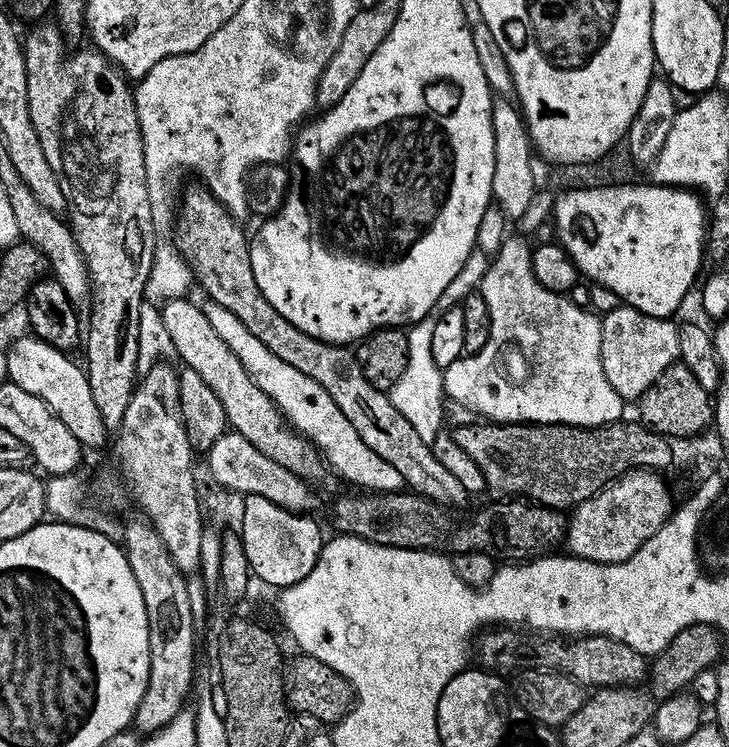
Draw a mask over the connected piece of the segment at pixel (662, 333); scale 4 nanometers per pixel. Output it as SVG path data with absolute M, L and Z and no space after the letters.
M621 306L618 310L603 313L600 329L600 353L606 382L614 386L614 390L625 402L639 401L643 392L658 378L658 374L680 359L680 330L671 319L642 314L636 308Z

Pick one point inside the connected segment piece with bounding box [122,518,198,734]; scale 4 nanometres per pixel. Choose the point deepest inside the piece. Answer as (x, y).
(172, 627)

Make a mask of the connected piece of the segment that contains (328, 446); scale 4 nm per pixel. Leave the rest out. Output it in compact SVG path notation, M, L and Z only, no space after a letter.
M211 302L203 305L206 318L210 318L210 326L218 330L222 342L236 355L238 362L248 371L250 378L280 409L284 419L295 428L301 436L312 441L322 453L323 459L341 476L352 484L357 484L360 490L375 490L377 493L394 492L401 487L402 481L398 470L394 469L385 459L379 458L346 422L346 414L334 406L334 398L299 370L292 370L290 365L282 362L274 354L250 334L249 330L230 311Z

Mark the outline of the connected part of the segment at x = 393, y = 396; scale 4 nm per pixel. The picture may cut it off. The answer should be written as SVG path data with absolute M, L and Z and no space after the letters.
M433 312L409 327L407 342L410 347L410 357L407 359L406 372L388 392L389 400L392 401L395 409L410 422L419 438L429 446L443 429L444 412L448 415L449 425L452 426L475 424L478 420L476 412L470 410L470 406L462 406L462 402L454 402L445 397L443 371L435 364L431 350L432 337L438 317L439 315Z

